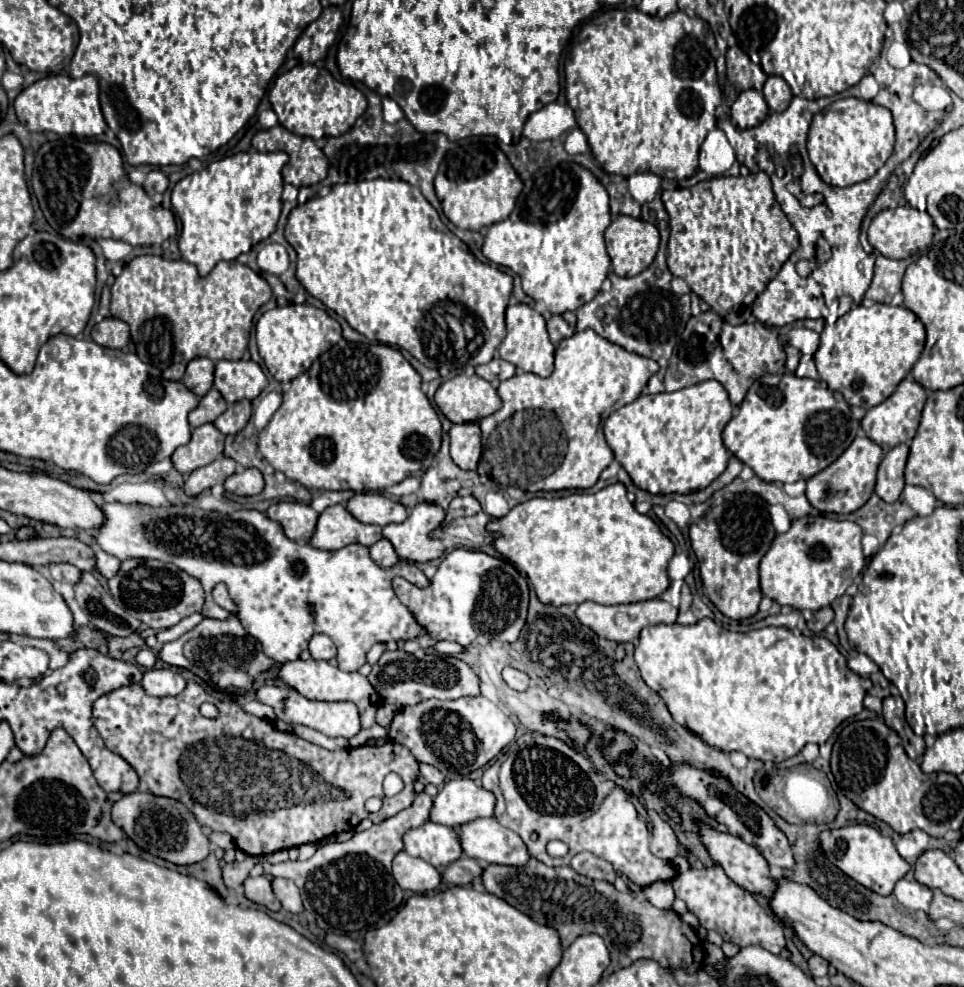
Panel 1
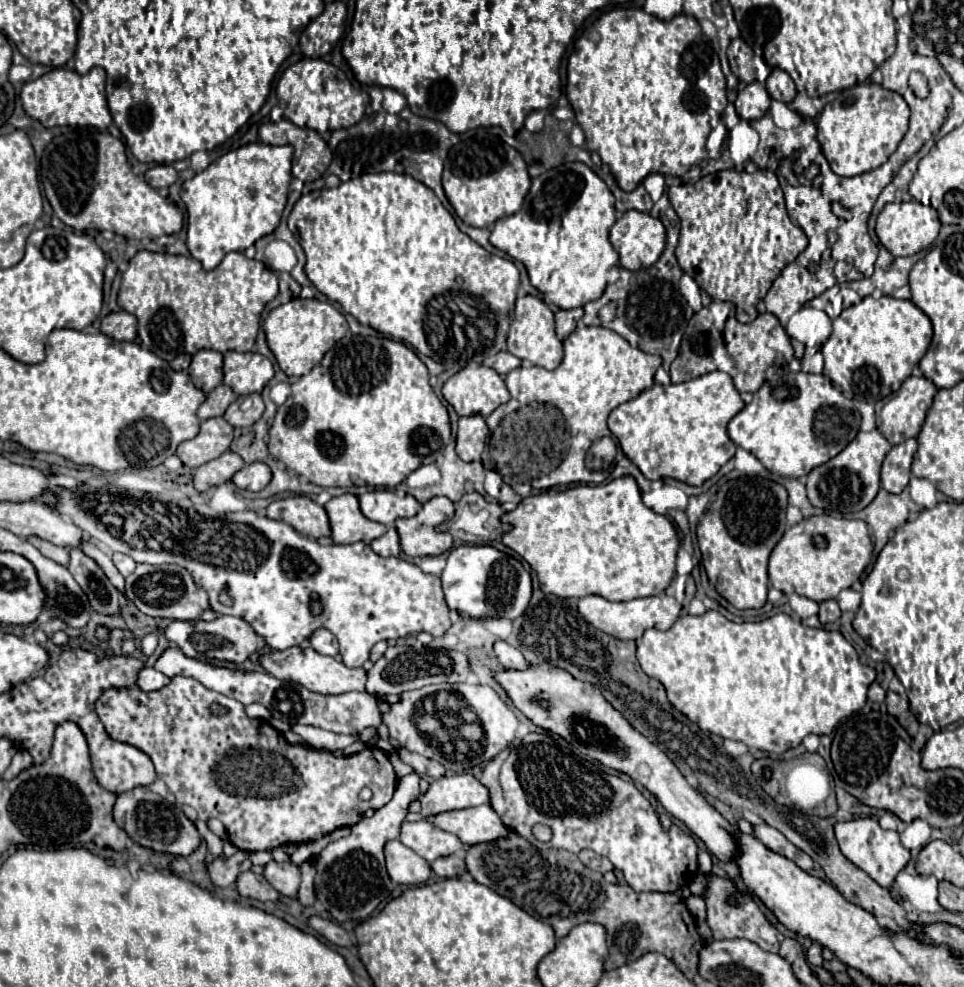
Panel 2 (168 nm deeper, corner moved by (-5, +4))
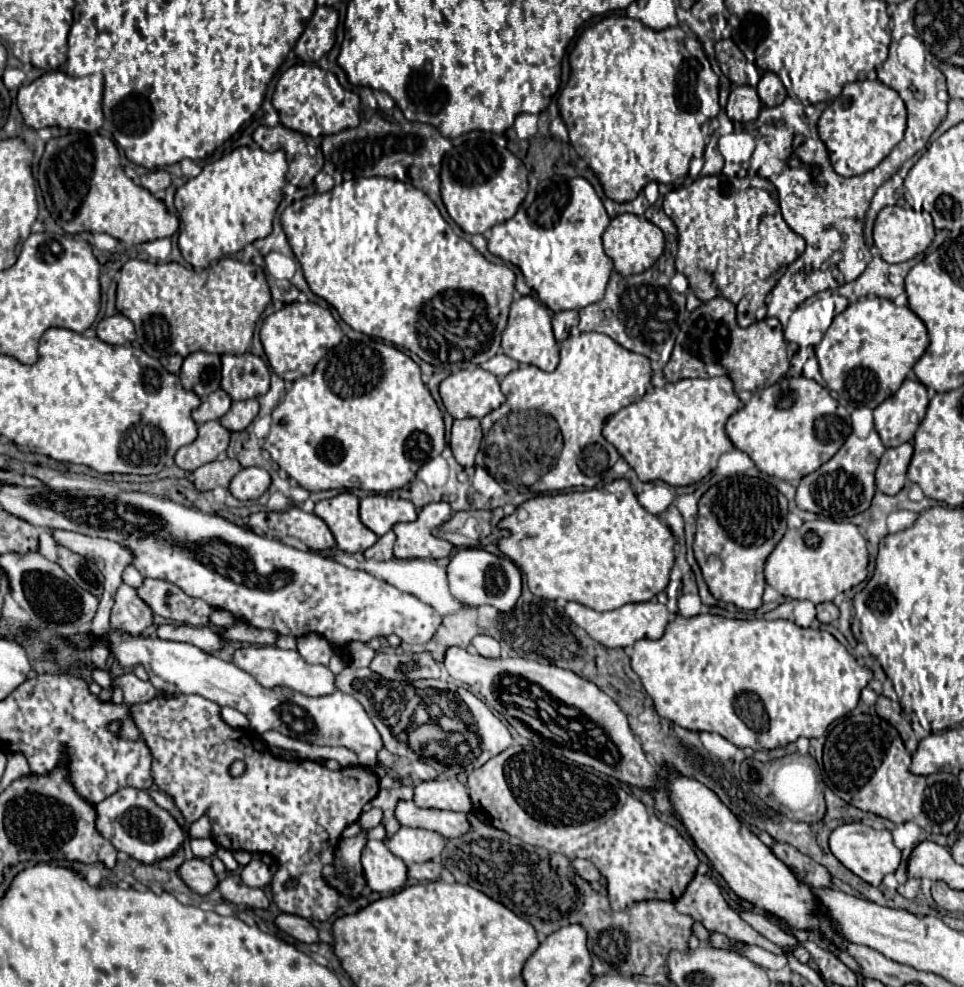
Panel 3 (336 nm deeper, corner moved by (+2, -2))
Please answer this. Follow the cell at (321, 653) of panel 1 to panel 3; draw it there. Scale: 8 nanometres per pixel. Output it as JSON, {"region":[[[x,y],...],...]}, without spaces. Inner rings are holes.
{"region":[[[308,633],[308,635],[300,637],[298,651],[304,657],[304,661],[320,663],[320,665],[328,665],[330,657],[334,653],[332,647],[326,643],[326,639],[322,639],[322,635],[318,635],[318,633]]]}

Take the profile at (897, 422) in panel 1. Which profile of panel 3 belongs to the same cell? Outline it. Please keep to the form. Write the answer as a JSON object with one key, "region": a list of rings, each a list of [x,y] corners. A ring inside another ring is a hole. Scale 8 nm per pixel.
{"region":[[[906,379],[902,387],[874,409],[874,429],[886,447],[898,447],[914,439],[926,415],[928,393],[920,381]]]}

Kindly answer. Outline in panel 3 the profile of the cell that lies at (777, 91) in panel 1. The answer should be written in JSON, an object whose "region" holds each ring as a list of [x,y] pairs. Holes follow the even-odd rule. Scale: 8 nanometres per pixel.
{"region":[[[766,73],[760,83],[758,83],[758,97],[764,105],[768,107],[774,107],[774,105],[780,105],[784,99],[786,99],[786,89],[782,85],[782,81],[778,79],[778,75],[774,73]]]}

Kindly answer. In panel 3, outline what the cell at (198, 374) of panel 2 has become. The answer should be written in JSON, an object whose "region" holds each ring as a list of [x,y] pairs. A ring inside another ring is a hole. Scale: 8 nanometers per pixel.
{"region":[[[204,351],[188,355],[182,363],[180,379],[188,391],[206,399],[206,395],[220,389],[220,355]]]}

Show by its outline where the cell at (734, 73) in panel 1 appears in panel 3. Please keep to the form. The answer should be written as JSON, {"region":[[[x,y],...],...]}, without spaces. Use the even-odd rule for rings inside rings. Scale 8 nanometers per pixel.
{"region":[[[732,39],[720,40],[715,45],[716,58],[722,73],[736,85],[756,87],[761,75],[754,62],[748,62]]]}

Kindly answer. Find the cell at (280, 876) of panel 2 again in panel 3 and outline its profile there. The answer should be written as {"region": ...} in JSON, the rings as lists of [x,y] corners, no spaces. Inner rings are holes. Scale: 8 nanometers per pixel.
{"region":[[[252,859],[248,865],[242,867],[240,879],[248,887],[268,887],[272,881],[272,873],[268,865],[264,865],[260,859]]]}

